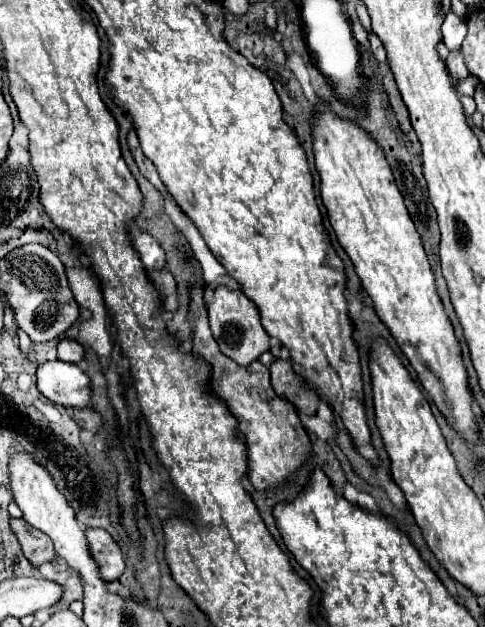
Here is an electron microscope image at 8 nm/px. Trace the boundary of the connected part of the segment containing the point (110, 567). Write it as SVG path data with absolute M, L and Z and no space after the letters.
M86 528L86 540L90 544L90 554L98 564L102 580L118 580L124 572L124 558L118 544L102 528Z

